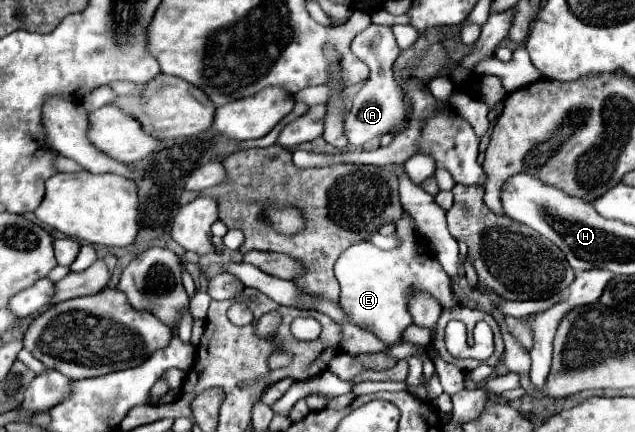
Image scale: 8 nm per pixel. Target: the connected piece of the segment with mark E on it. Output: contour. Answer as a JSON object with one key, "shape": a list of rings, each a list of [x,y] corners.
{"shape":[[[408,212],[396,222],[396,230],[402,238],[400,246],[394,250],[380,250],[370,240],[352,244],[344,254],[336,260],[334,272],[340,282],[340,304],[342,308],[358,322],[366,324],[372,334],[388,344],[396,344],[402,338],[402,332],[412,324],[412,316],[408,312],[406,292],[410,288],[424,290],[432,294],[444,308],[456,306],[456,298],[452,296],[450,276],[440,268],[440,262],[428,252],[426,256],[418,256],[416,248],[420,244],[420,234],[416,230],[414,220]]]}

